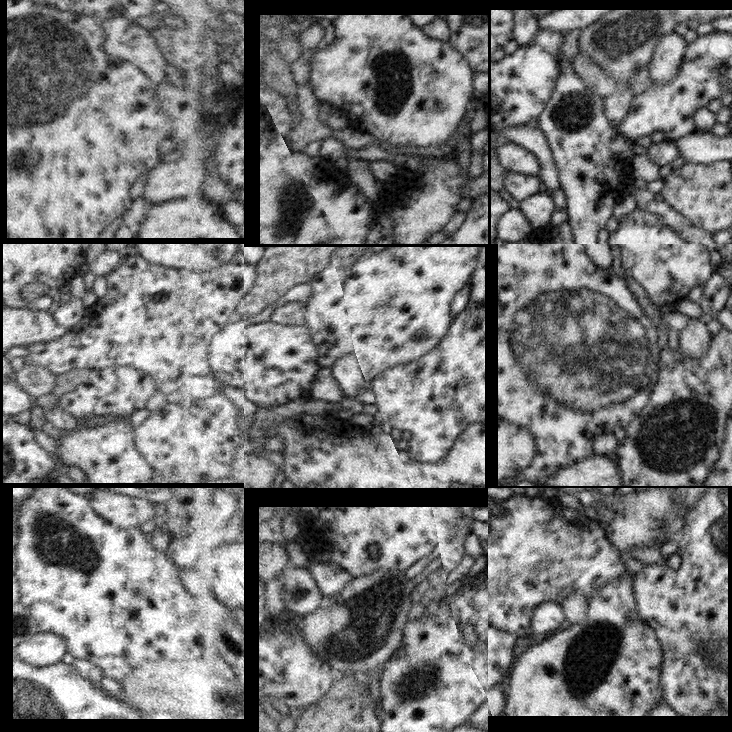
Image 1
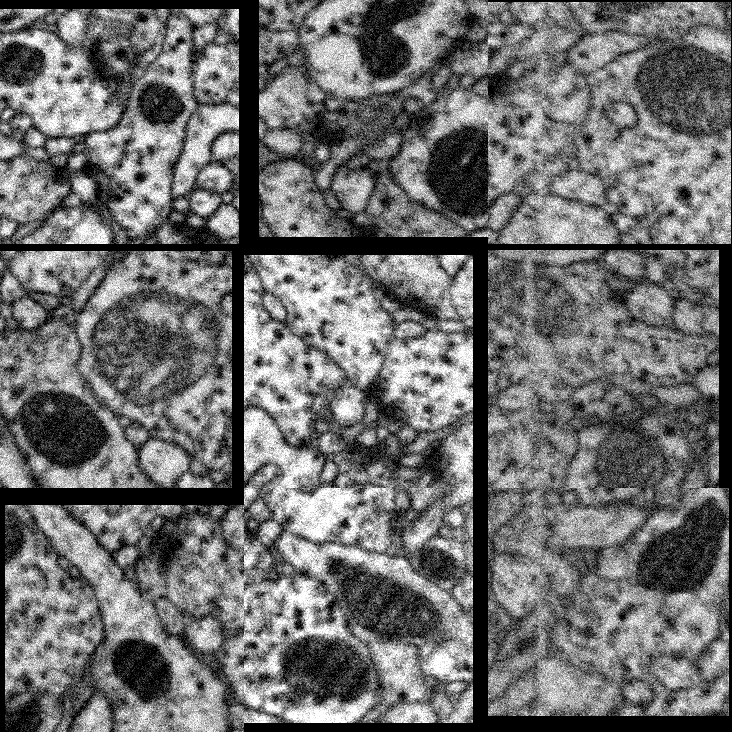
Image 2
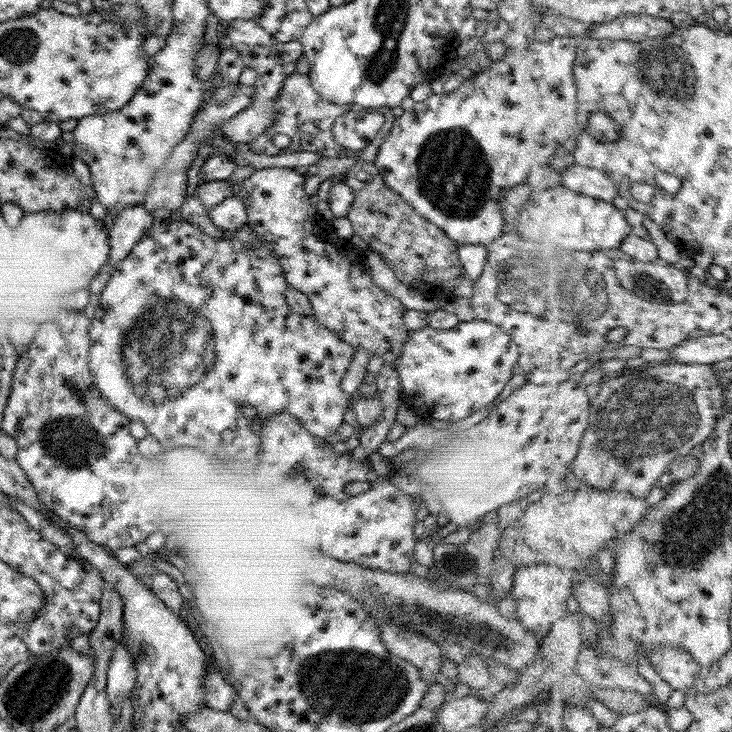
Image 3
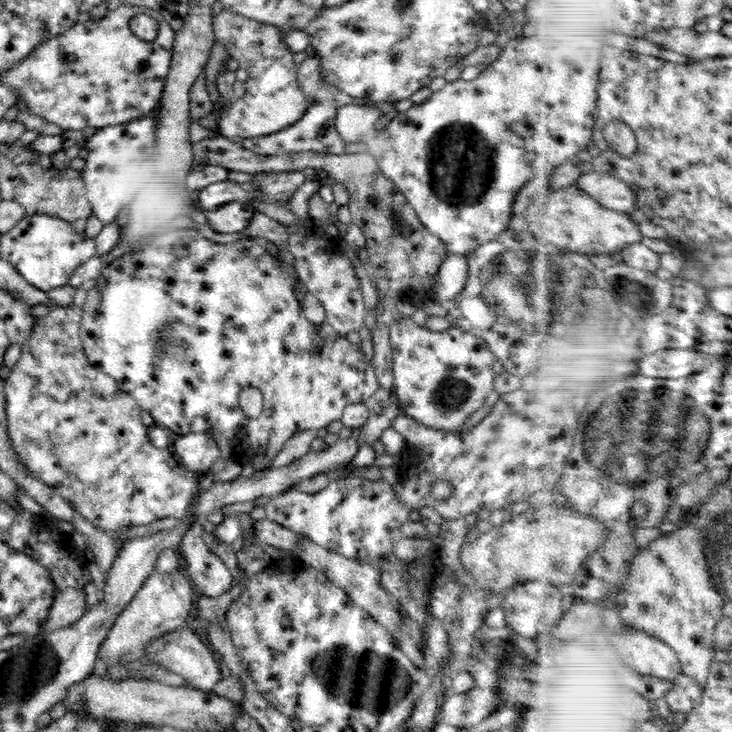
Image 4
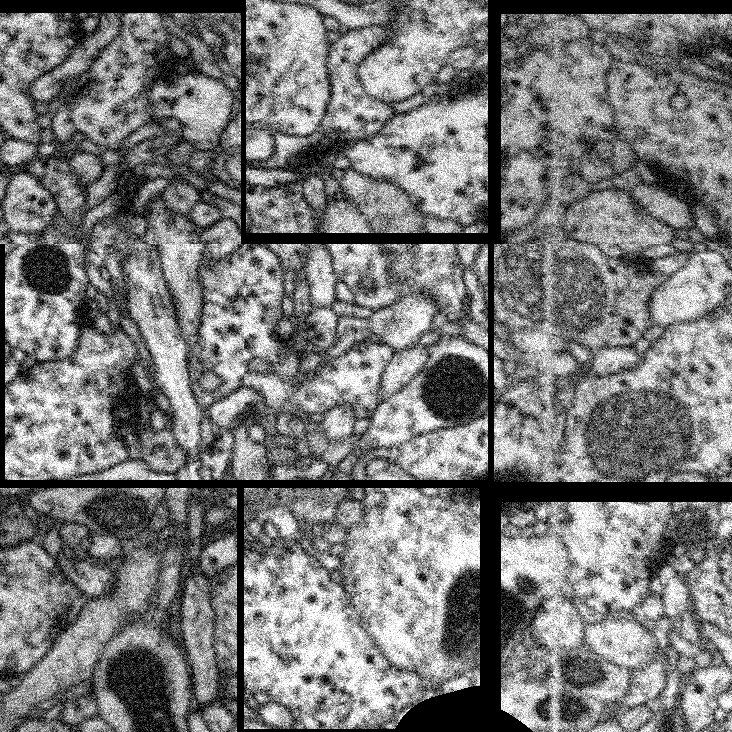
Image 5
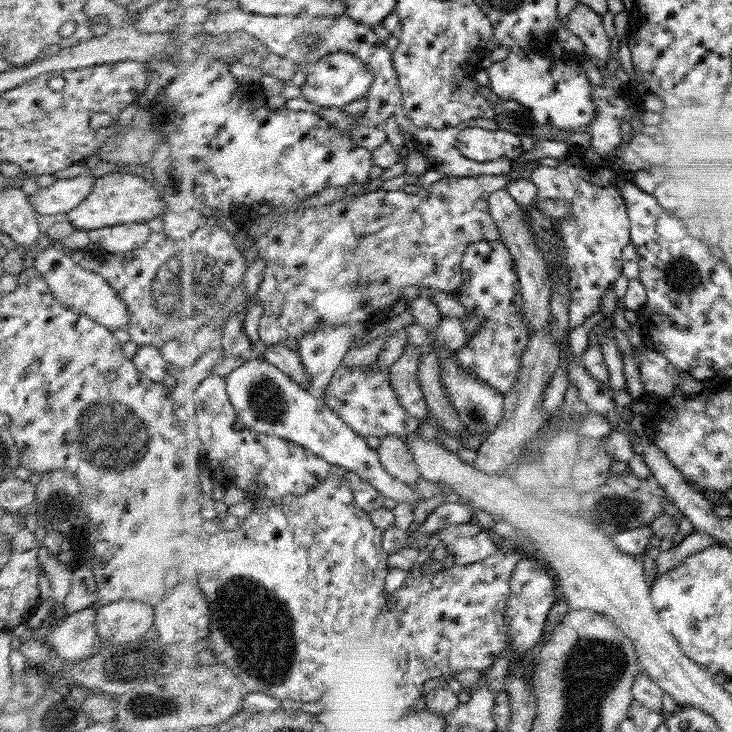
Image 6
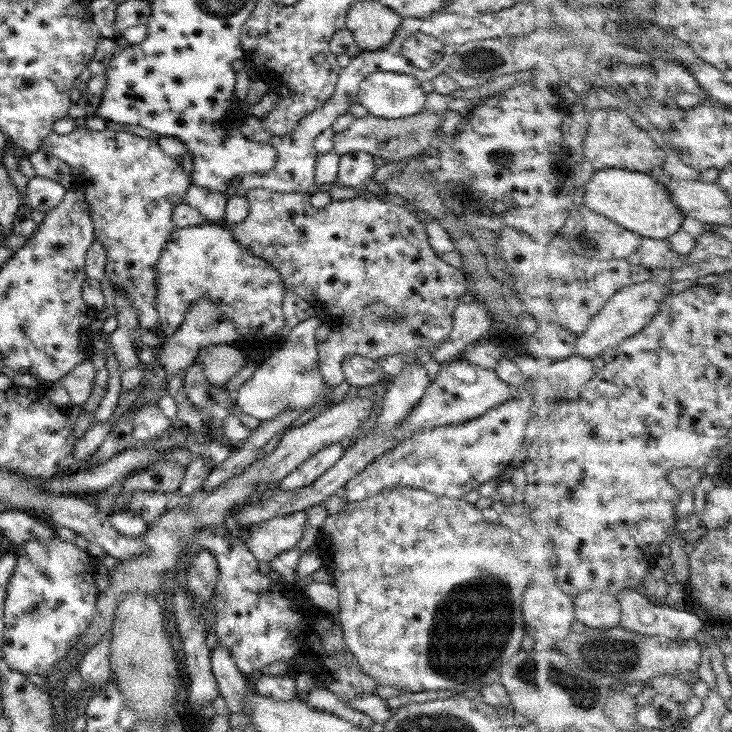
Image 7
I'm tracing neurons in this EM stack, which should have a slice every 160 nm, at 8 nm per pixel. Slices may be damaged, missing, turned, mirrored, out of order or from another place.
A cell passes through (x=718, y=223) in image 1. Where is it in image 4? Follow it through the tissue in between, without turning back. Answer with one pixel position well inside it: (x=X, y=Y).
(x=58, y=192)

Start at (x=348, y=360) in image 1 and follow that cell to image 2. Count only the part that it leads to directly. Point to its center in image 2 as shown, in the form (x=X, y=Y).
(x=348, y=406)

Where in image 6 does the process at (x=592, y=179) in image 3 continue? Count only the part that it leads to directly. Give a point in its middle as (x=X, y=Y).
(x=64, y=195)

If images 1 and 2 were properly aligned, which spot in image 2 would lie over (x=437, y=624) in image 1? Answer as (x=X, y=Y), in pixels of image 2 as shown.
(x=297, y=614)

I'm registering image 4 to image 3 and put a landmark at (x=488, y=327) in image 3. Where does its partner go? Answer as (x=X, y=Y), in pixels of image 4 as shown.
(x=471, y=332)

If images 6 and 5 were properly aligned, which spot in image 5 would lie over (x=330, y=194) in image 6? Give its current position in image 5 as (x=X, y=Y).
(x=398, y=189)

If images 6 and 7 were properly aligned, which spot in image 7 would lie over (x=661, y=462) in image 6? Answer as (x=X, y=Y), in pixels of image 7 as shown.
(x=93, y=464)

